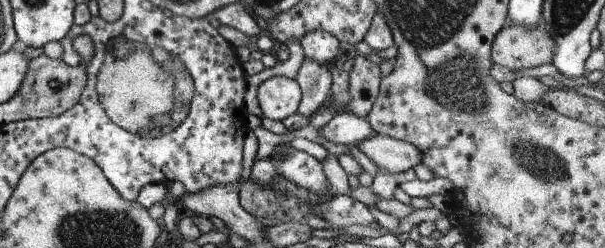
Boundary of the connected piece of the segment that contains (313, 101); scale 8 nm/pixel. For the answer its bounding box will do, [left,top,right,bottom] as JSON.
[294,58,332,119]

